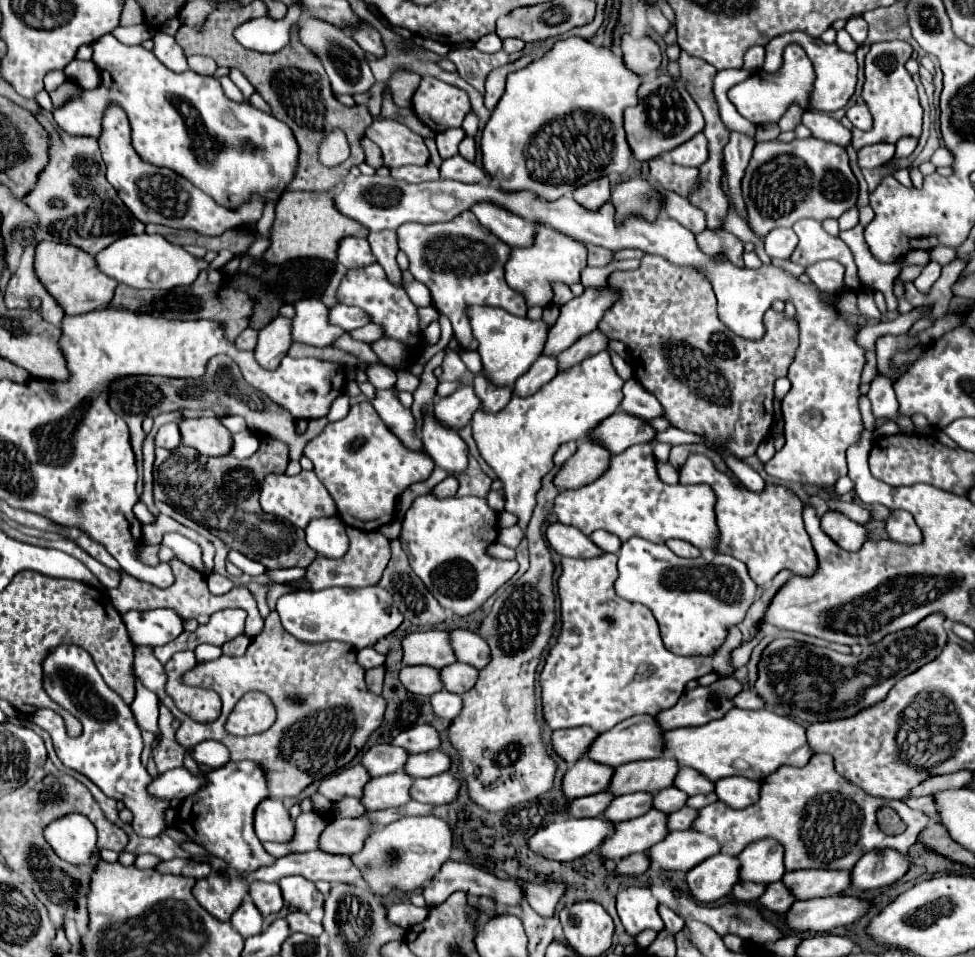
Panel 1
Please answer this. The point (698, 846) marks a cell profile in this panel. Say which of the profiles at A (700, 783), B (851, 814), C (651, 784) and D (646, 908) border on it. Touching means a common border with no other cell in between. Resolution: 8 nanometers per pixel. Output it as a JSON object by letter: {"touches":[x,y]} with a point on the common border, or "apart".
{"A":"apart","B":{"touches":[709,836]},"C":"apart","D":"apart"}

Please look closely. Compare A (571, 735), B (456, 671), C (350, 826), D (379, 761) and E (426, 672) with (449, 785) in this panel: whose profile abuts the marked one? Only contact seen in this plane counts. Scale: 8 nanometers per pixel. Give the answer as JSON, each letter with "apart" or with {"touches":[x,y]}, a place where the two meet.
{"A":"apart","B":"apart","C":"apart","D":"apart","E":"apart"}

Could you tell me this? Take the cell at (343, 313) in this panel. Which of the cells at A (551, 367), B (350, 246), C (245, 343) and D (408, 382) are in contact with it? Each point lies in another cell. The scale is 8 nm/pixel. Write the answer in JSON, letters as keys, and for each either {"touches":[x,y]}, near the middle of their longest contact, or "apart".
{"A":"apart","B":"apart","C":"apart","D":"apart"}

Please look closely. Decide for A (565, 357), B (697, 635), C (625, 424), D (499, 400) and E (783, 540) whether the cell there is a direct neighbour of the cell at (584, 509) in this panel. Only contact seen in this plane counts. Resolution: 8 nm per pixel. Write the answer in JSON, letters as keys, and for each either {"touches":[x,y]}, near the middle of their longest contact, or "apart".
{"A":"apart","B":{"touches":[644,539]},"C":{"touches":[632,445]},"D":"apart","E":{"touches":[713,505]}}

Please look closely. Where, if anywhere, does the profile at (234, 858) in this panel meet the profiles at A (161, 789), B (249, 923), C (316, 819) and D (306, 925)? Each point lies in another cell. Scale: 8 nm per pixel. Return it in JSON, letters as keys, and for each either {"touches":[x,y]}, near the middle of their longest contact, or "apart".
{"A":{"touches":[200,788]},"B":"apart","C":{"touches":[267,851]},"D":"apart"}

